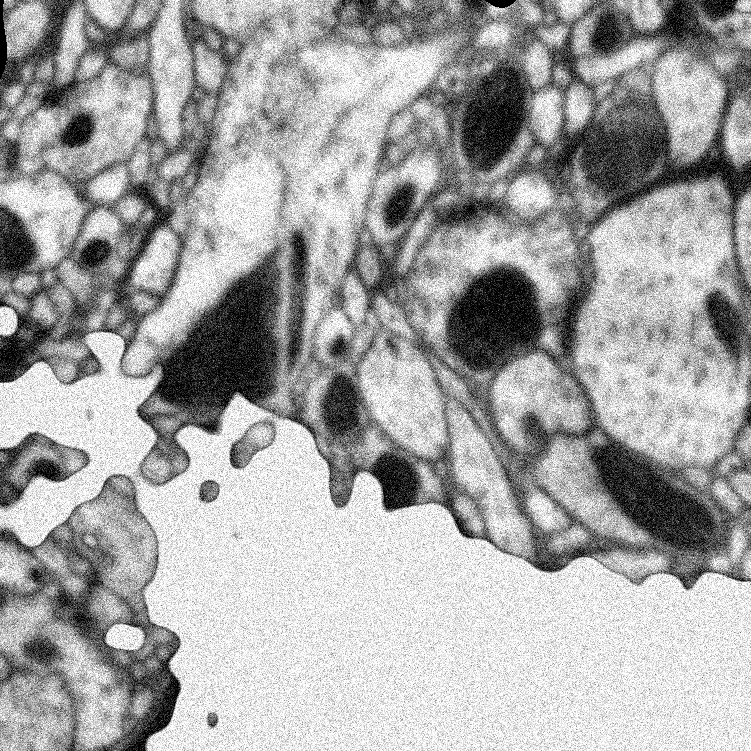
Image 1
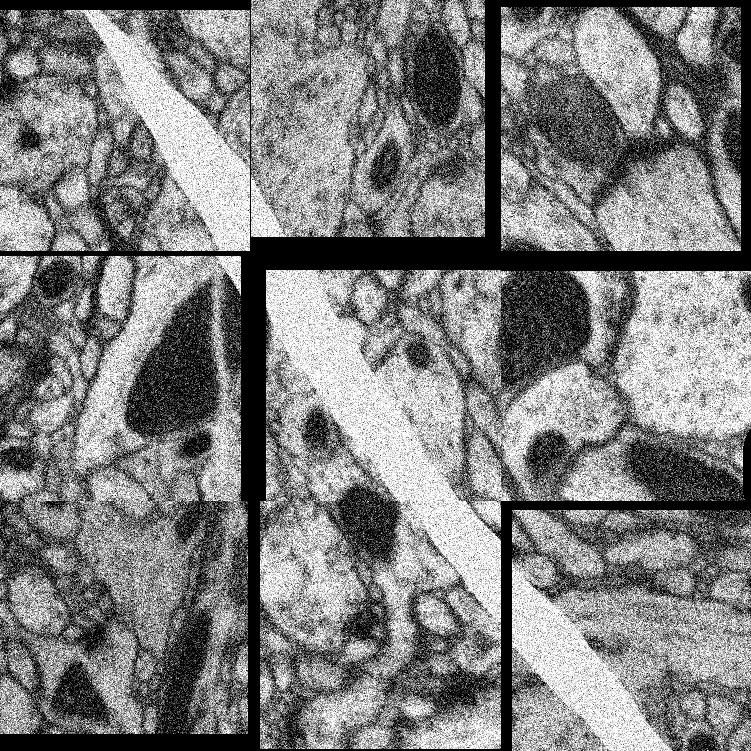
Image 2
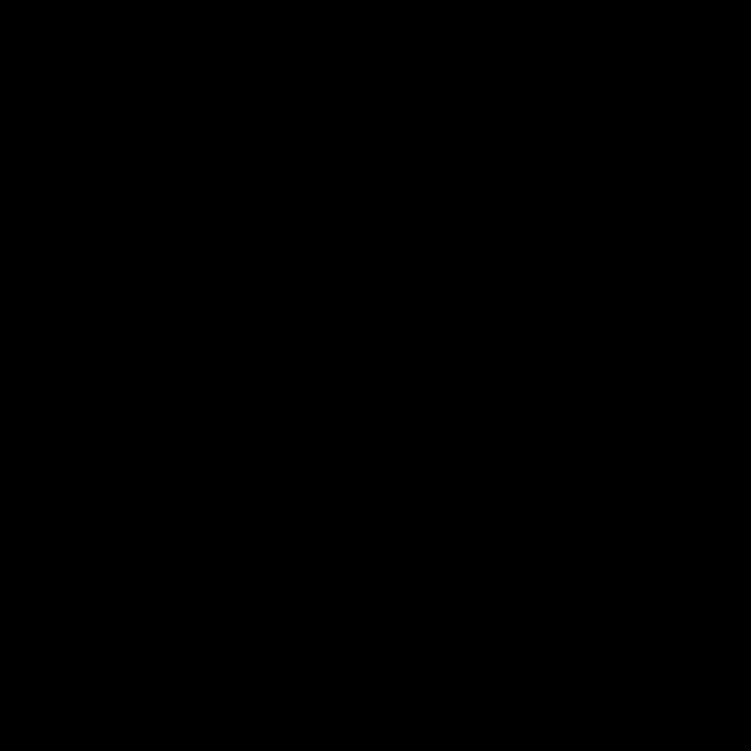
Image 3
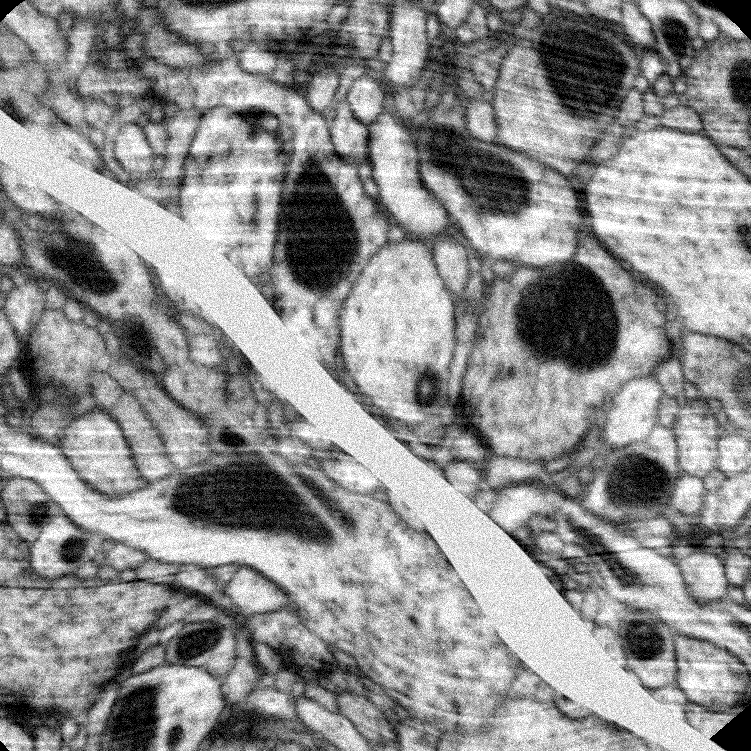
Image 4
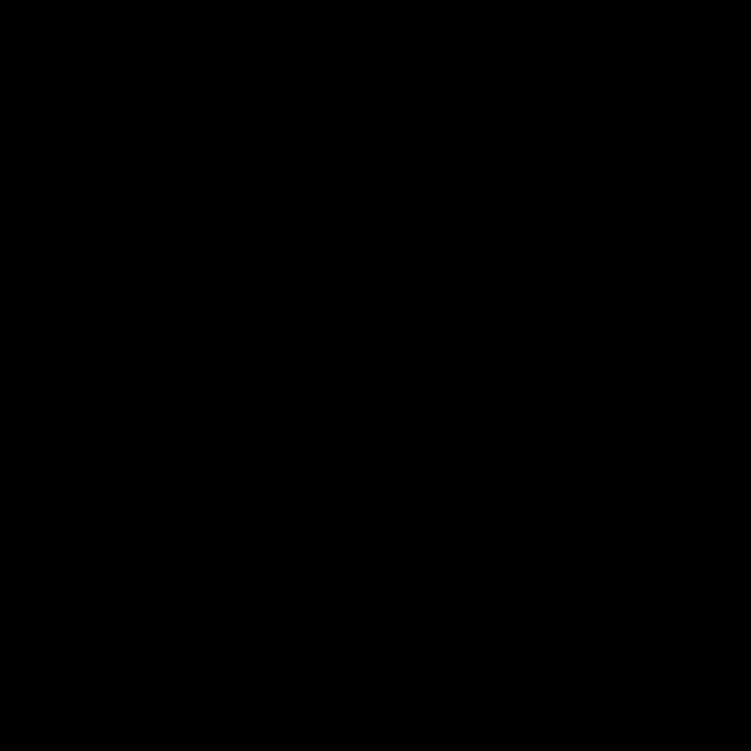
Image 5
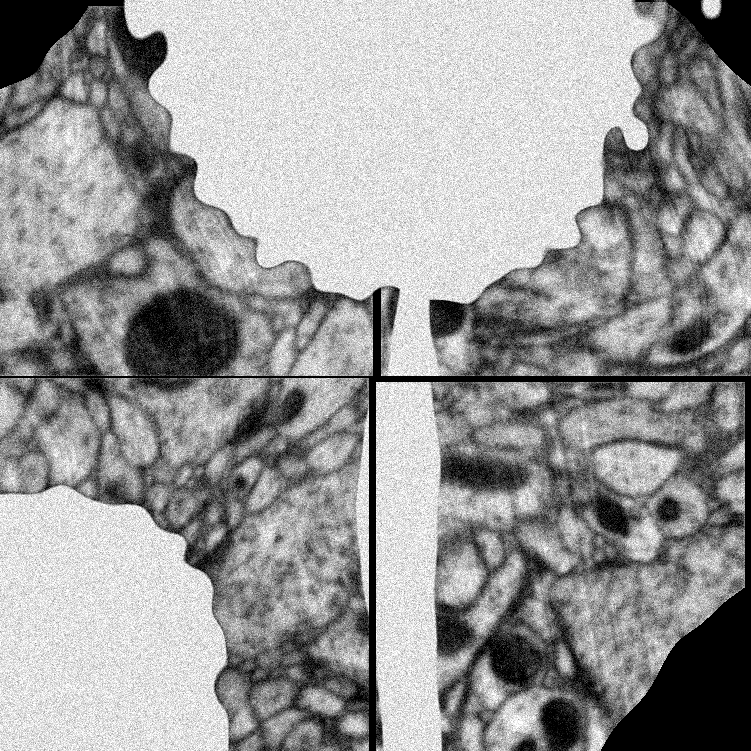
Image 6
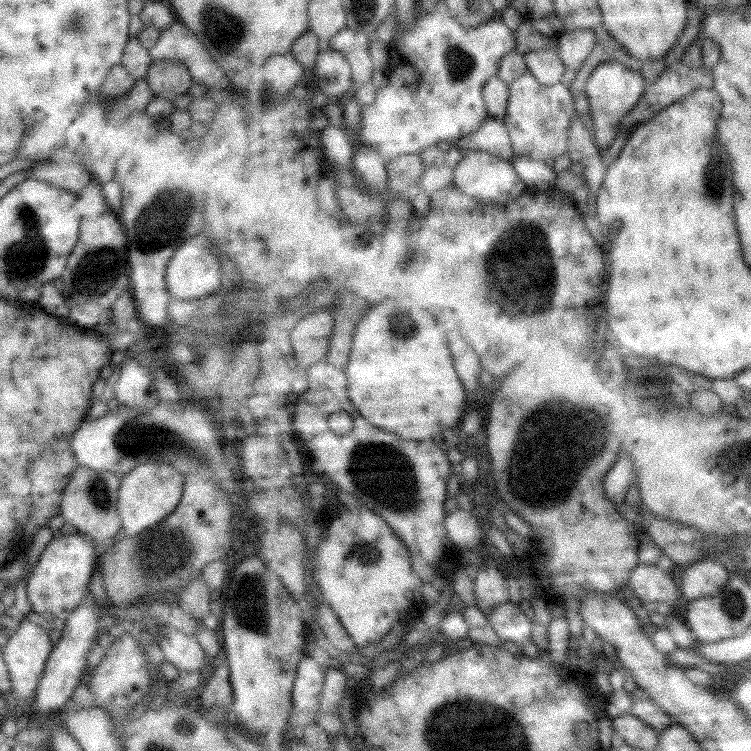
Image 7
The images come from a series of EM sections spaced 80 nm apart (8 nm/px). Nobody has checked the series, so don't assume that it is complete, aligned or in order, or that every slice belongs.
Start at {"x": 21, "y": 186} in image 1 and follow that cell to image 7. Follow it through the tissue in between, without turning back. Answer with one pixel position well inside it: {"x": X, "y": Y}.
{"x": 31, "y": 233}

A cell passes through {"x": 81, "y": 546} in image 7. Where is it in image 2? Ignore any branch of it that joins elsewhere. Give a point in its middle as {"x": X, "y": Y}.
{"x": 34, "y": 601}

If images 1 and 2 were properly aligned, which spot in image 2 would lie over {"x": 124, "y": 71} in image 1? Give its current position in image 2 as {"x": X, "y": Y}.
{"x": 67, "y": 74}

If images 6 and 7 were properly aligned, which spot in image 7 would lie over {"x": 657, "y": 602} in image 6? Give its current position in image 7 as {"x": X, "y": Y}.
{"x": 31, "y": 418}

